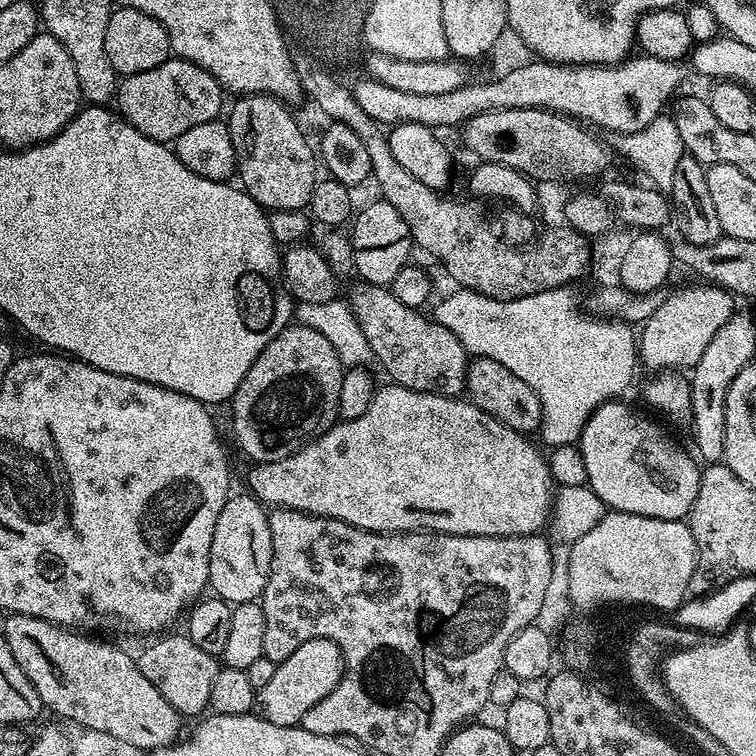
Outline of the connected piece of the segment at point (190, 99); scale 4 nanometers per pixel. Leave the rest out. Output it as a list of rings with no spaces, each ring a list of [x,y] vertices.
[[[169,58],[162,62],[162,66],[154,66],[154,70],[142,70],[142,74],[123,77],[119,81],[114,97],[115,107],[134,130],[146,134],[146,138],[161,142],[174,142],[190,126],[202,126],[202,122],[210,122],[221,115],[220,107],[224,104],[225,93],[222,91],[220,83],[209,74],[202,70],[194,62],[183,58]]]

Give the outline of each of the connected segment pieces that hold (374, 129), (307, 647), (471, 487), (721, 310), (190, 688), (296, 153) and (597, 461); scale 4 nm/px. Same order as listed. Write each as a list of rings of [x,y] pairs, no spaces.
[[[306,50],[303,51],[300,53],[297,51],[292,57],[292,64],[295,66],[296,76],[299,78],[301,91],[306,98],[308,96],[320,108],[322,113],[328,116],[329,121],[349,126],[365,143],[366,150],[369,151],[372,176],[382,188],[383,199],[388,200],[402,214],[402,218],[410,226],[415,247],[417,249],[425,248],[434,259],[440,260],[441,266],[448,271],[449,278],[456,283],[453,285],[469,288],[471,292],[478,294],[486,294],[495,300],[513,300],[545,292],[551,288],[575,285],[575,280],[580,280],[587,274],[588,267],[592,264],[592,248],[588,245],[590,243],[589,237],[584,236],[583,233],[575,232],[574,229],[567,226],[561,226],[561,228],[554,229],[553,232],[546,233],[544,237],[539,237],[540,248],[534,249],[533,252],[526,252],[530,250],[521,250],[519,247],[498,242],[497,237],[495,235],[492,237],[488,233],[487,226],[466,205],[459,204],[456,200],[447,200],[444,194],[441,194],[437,189],[419,182],[418,178],[414,178],[408,170],[399,165],[398,160],[391,153],[385,127],[366,114],[354,98],[351,89],[338,82],[322,66],[320,62],[322,60],[317,55]]]
[[[314,638],[310,642],[302,642],[294,654],[279,661],[274,670],[274,678],[270,678],[267,686],[262,686],[256,694],[259,715],[266,722],[274,722],[274,726],[297,727],[308,710],[313,710],[344,677],[344,656],[334,642],[326,638]]]
[[[391,382],[385,385],[385,388],[375,389],[370,406],[366,406],[366,414],[362,414],[362,418],[340,420],[322,435],[295,449],[286,458],[269,464],[256,464],[248,476],[248,484],[252,487],[249,488],[251,495],[265,506],[309,512],[311,516],[324,516],[327,520],[341,520],[367,532],[431,532],[441,536],[535,536],[545,531],[543,528],[549,523],[554,499],[554,481],[545,453],[540,453],[528,441],[531,439],[498,422],[481,408],[475,408],[467,399],[410,390],[406,386]]]
[[[696,282],[693,288],[680,288],[677,292],[669,291],[662,302],[662,306],[655,310],[654,314],[642,324],[638,332],[638,360],[641,365],[652,370],[691,370],[696,363],[706,354],[706,346],[714,339],[714,334],[726,326],[726,322],[734,314],[732,308],[733,293],[719,287],[709,286],[704,282]]]
[[[187,634],[168,635],[153,639],[156,641],[138,656],[140,669],[142,674],[146,674],[150,686],[154,686],[154,690],[158,690],[158,694],[162,694],[162,698],[166,698],[166,702],[170,702],[170,706],[174,706],[174,710],[179,712],[181,717],[199,717],[199,712],[208,708],[210,689],[214,686],[214,678],[220,672],[221,665],[217,657],[194,646]]]
[[[262,92],[239,97],[240,100],[226,116],[228,133],[236,151],[238,180],[244,191],[258,202],[261,208],[278,210],[307,209],[318,179],[318,156],[314,144],[304,137],[298,121],[285,101]]]
[[[619,399],[598,406],[586,422],[578,441],[582,461],[585,462],[587,487],[603,502],[605,509],[613,512],[629,512],[663,520],[684,520],[698,498],[698,486],[702,475],[701,465],[691,451],[679,448],[658,425],[635,412]]]

